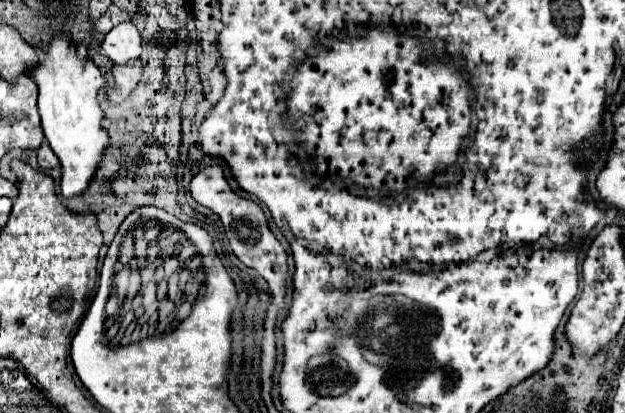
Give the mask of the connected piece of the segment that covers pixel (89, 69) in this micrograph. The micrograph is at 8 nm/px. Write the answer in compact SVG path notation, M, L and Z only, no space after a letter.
M56 36L50 42L40 64L30 70L30 76L36 80L40 90L38 110L42 116L46 140L62 166L62 196L76 198L90 186L102 156L108 150L110 136L102 128L106 114L98 100L100 92L106 88L106 78L90 58L80 58L76 54L76 48L64 36Z

